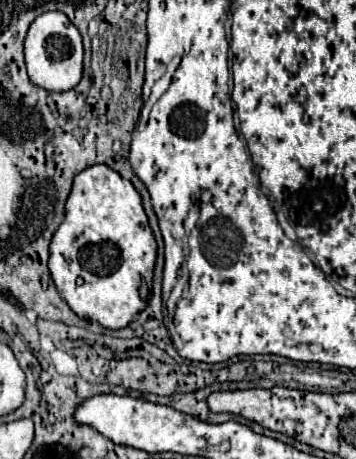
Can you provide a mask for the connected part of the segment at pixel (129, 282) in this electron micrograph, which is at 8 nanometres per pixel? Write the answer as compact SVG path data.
M92 165L74 177L70 197L66 201L66 215L50 243L50 275L58 293L70 305L70 309L88 321L98 321L106 329L126 327L136 313L146 307L140 295L140 283L152 281L156 261L156 239L148 225L148 217L142 207L142 197L134 185L120 177L108 165Z

